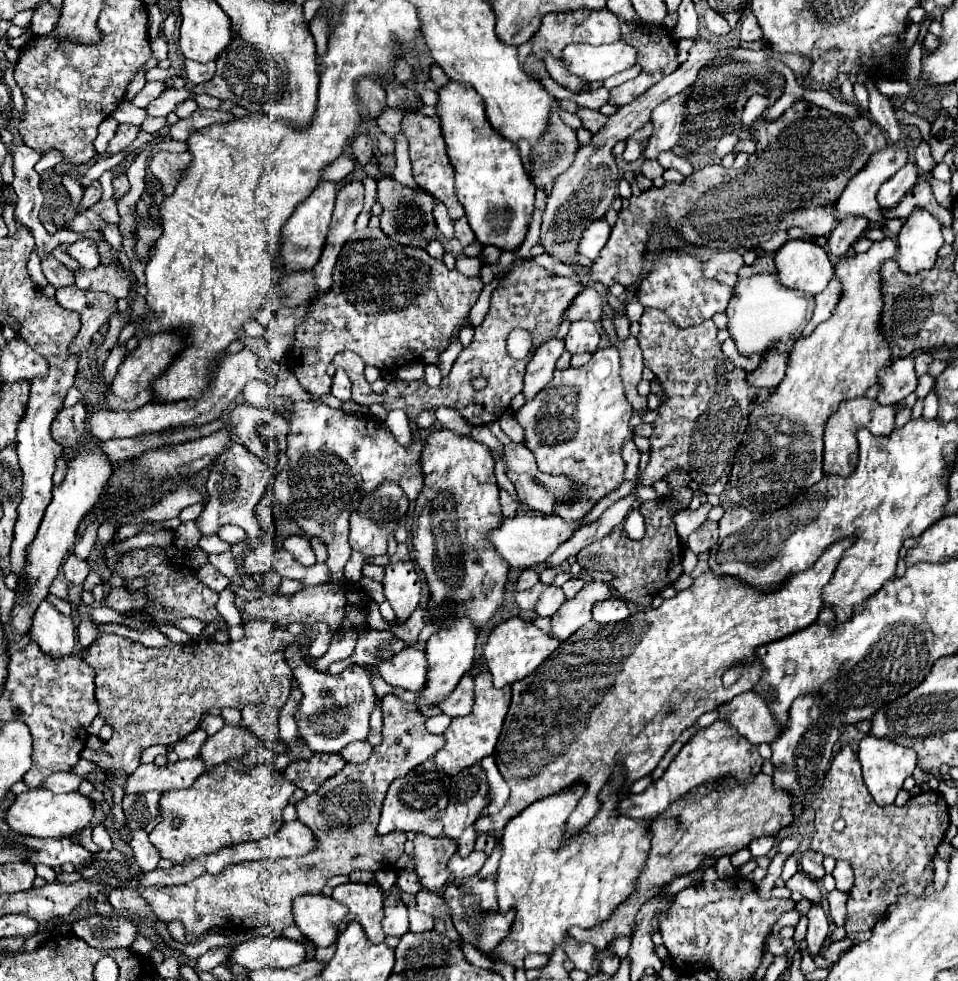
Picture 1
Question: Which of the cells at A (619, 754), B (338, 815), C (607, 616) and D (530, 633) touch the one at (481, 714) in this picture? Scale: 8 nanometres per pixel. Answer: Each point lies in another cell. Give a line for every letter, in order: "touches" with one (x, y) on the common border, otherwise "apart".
A: touches (503, 720)
B: touches (440, 747)
C: apart
D: touches (492, 680)

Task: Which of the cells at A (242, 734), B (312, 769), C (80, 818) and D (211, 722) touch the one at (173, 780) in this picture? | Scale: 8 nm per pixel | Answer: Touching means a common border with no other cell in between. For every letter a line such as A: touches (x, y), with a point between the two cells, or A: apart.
A: touches (203, 761)
B: apart
C: apart
D: apart

